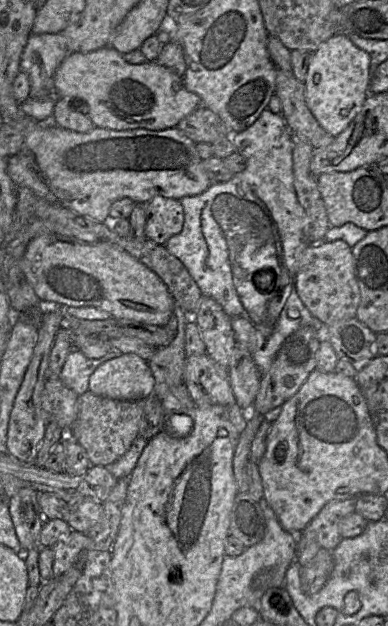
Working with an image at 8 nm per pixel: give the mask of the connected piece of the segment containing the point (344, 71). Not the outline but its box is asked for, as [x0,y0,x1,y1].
[304,34,371,137]

